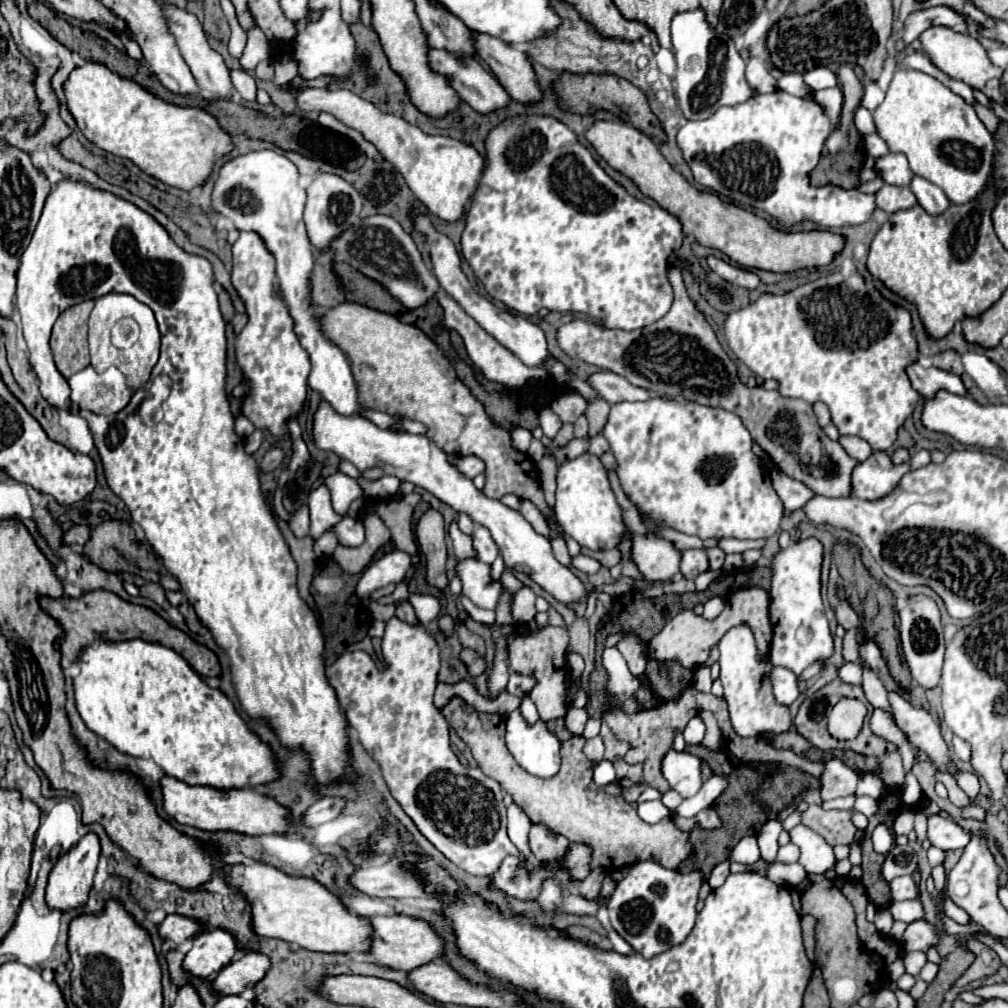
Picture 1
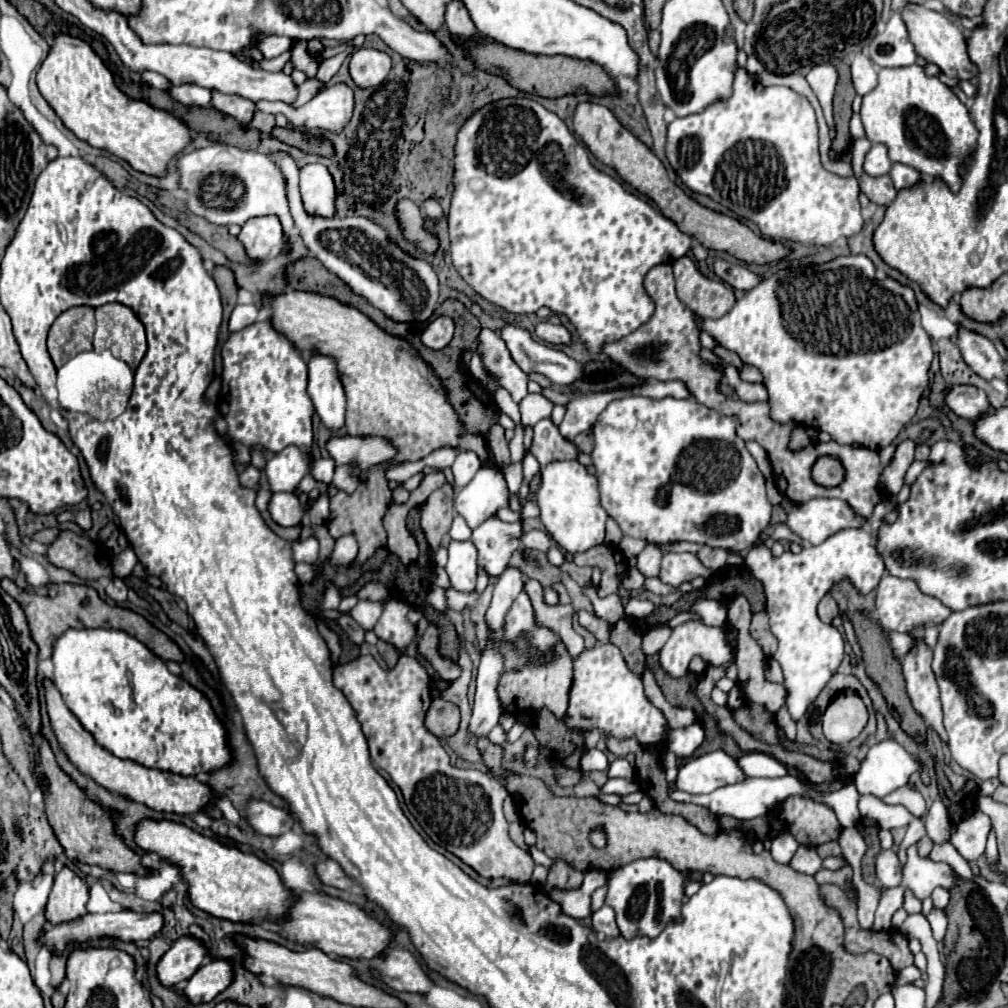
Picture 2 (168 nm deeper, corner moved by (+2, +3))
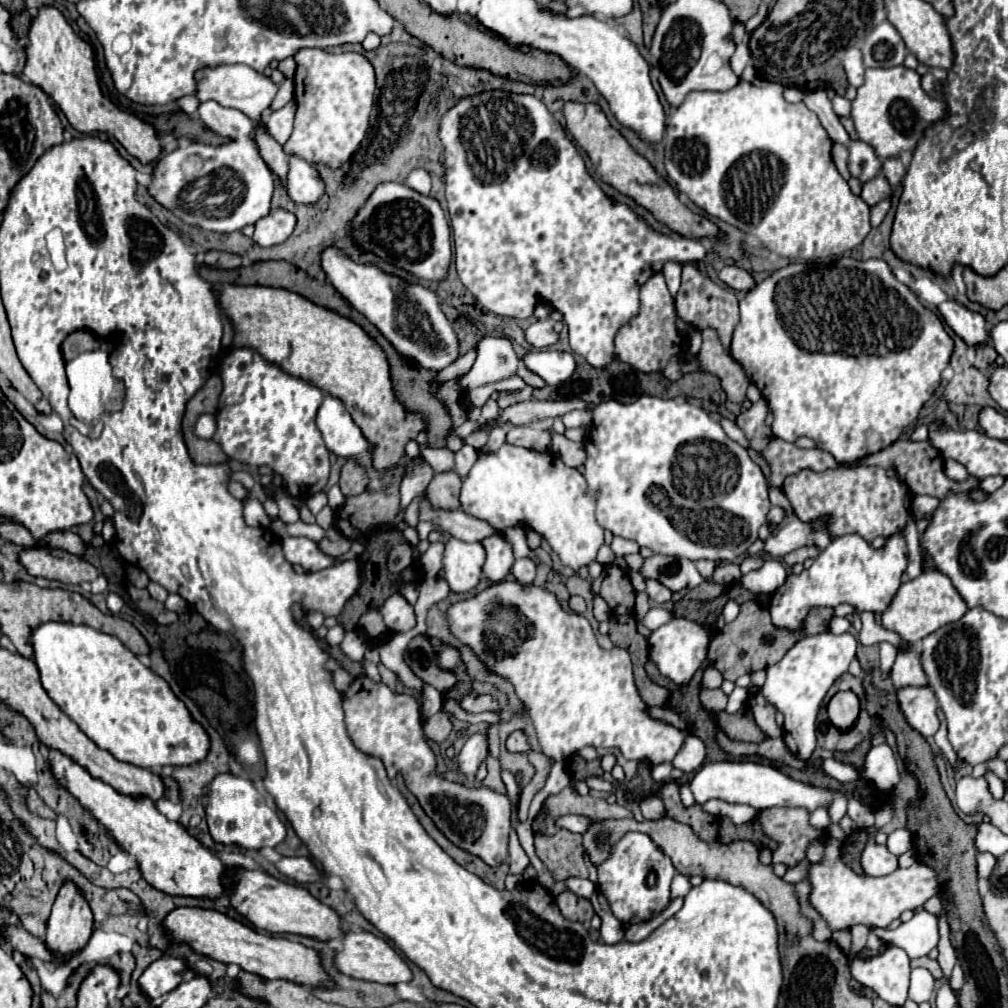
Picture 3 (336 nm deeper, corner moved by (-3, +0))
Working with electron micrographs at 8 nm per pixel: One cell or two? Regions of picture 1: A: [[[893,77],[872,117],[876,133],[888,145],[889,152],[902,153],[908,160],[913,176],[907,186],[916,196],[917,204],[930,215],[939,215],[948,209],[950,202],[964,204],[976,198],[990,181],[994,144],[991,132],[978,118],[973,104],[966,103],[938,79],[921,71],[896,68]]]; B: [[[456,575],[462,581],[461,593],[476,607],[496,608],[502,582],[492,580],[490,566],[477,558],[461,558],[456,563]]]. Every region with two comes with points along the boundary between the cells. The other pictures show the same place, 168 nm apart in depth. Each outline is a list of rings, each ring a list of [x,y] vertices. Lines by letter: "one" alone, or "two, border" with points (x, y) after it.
A: two, border (913, 175), (917, 174), (927, 178), (950, 201)
B: one

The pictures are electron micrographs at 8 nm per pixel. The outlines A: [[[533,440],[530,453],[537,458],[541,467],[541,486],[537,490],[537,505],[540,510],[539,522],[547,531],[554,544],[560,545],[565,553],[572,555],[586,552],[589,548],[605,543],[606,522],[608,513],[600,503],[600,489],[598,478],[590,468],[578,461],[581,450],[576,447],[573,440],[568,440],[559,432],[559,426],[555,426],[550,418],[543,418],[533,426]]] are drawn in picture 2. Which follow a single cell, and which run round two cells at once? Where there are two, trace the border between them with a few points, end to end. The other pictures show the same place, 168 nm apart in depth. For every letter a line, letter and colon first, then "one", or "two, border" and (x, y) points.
A: two, border (577, 459), (550, 461), (541, 469)

